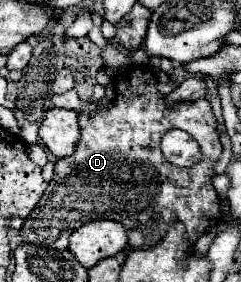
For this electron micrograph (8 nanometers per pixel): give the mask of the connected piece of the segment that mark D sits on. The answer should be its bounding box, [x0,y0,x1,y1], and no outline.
[22,64,224,254]

